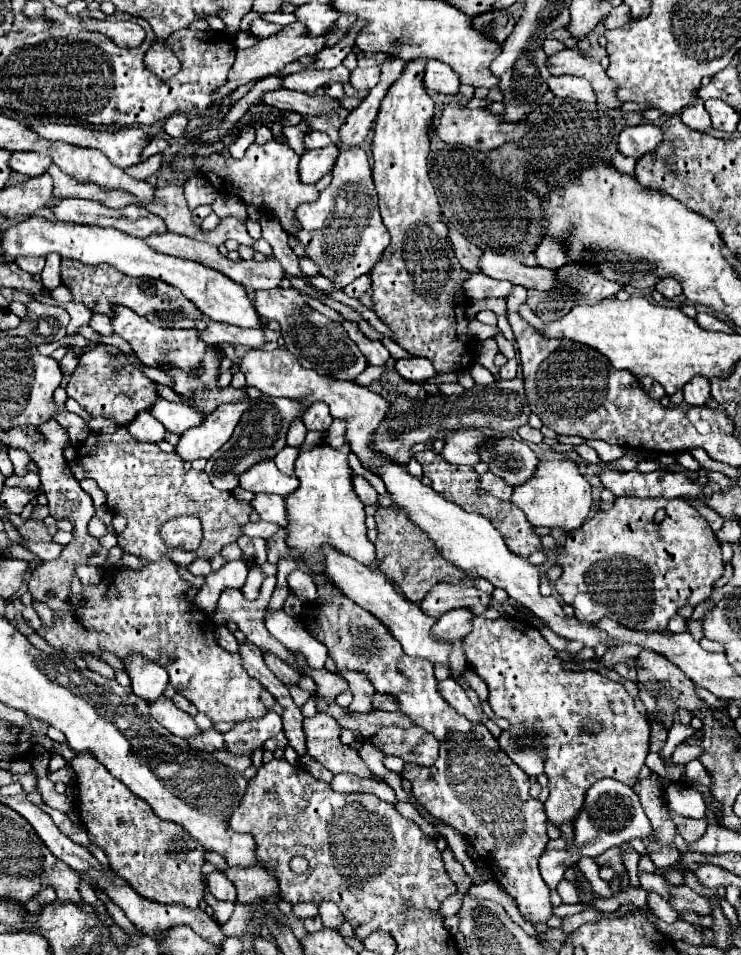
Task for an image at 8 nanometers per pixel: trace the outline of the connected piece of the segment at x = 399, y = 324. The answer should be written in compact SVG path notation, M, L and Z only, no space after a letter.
M413 60L405 64L403 74L391 84L389 92L385 94L377 116L375 138L373 138L373 158L375 158L373 180L379 196L381 218L391 234L391 244L381 256L377 268L371 270L371 290L373 290L371 298L375 314L389 326L393 340L411 356L423 356L431 360L437 374L445 374L471 368L475 364L477 344L467 330L469 324L469 318L465 316L467 300L461 288L461 276L465 276L465 268L453 256L453 246L449 244L449 230L441 216L435 188L427 172L429 126L435 112L435 102L431 100L431 96L423 86L425 64L427 60Z

